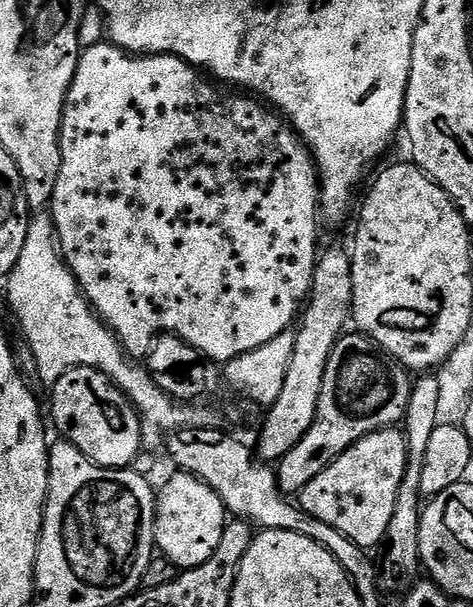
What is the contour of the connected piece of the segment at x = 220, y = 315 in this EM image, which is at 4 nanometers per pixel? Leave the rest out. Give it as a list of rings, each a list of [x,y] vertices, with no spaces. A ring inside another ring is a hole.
[[[109,41],[87,47],[79,54],[78,68],[72,77],[62,114],[62,164],[49,210],[52,212],[62,258],[70,266],[70,272],[78,278],[78,284],[82,286],[90,306],[121,340],[127,356],[138,361],[145,360],[154,348],[155,339],[163,333],[169,333],[178,335],[188,345],[195,347],[199,356],[207,360],[215,359],[219,365],[225,365],[287,334],[295,326],[304,304],[309,300],[312,277],[320,254],[318,164],[310,154],[310,148],[302,142],[301,135],[295,132],[289,122],[277,110],[261,105],[266,106],[249,94],[231,93],[223,89],[199,68],[175,55],[136,55],[115,47]]]

